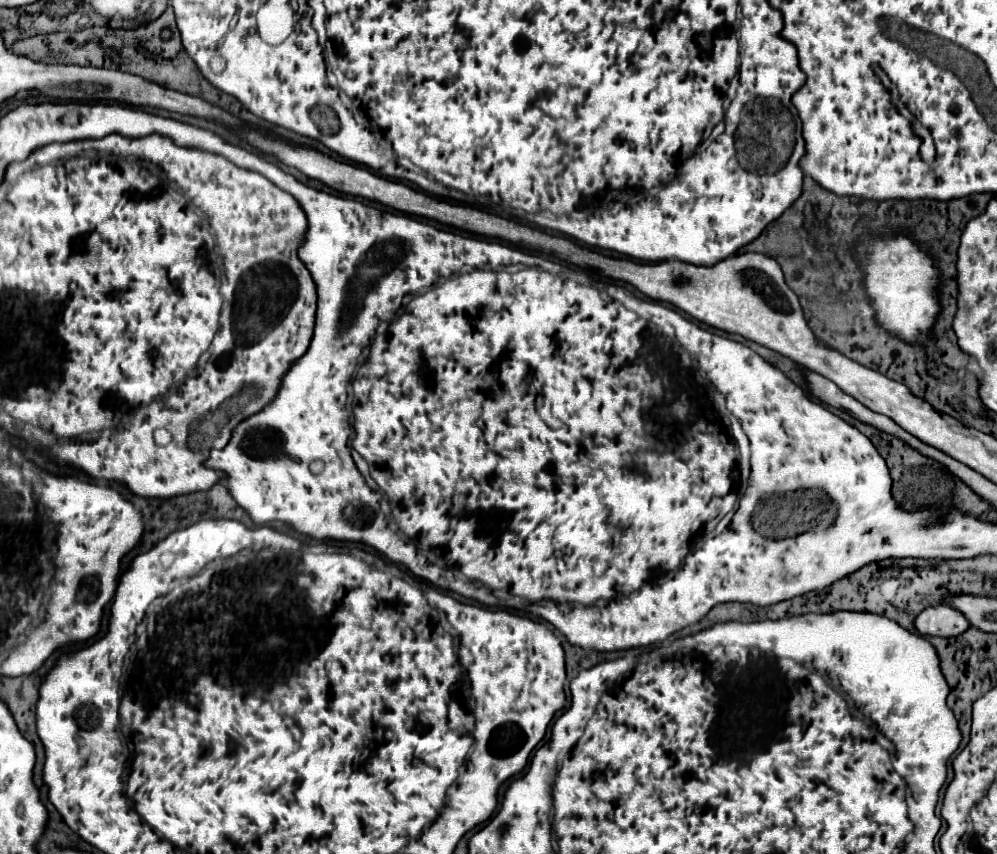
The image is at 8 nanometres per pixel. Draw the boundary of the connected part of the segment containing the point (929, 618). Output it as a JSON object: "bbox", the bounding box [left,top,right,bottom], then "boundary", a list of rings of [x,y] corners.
{"bbox":[914,604,970,638],"boundary":[[[938,604],[938,606],[924,608],[914,620],[914,628],[918,628],[918,632],[926,636],[950,638],[950,636],[958,636],[960,632],[968,630],[970,624],[954,608],[946,604]]]}

